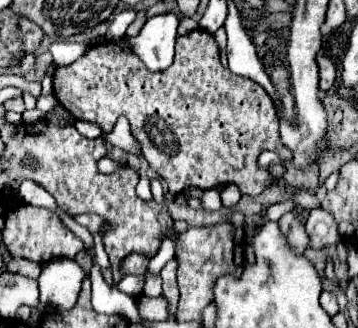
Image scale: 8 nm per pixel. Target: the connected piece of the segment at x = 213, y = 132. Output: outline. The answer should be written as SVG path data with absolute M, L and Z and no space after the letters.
M194 30L186 36L180 36L176 42L174 62L164 72L148 72L140 58L124 42L104 42L92 46L70 66L56 68L54 94L58 104L62 104L64 110L68 110L76 120L96 122L104 128L104 132L112 132L114 122L120 114L124 114L130 120L134 136L142 144L144 158L148 160L150 168L160 174L168 186L168 192L174 196L186 188L210 190L228 184L236 184L242 194L258 196L264 188L268 188L268 184L272 186L276 182L276 178L270 176L266 168L258 166L258 156L264 150L279 156L286 168L284 180L287 183L306 188L310 192L314 192L318 186L318 166L296 170L290 164L292 152L280 140L278 114L272 98L256 82L238 78L220 64L218 44L206 30Z

